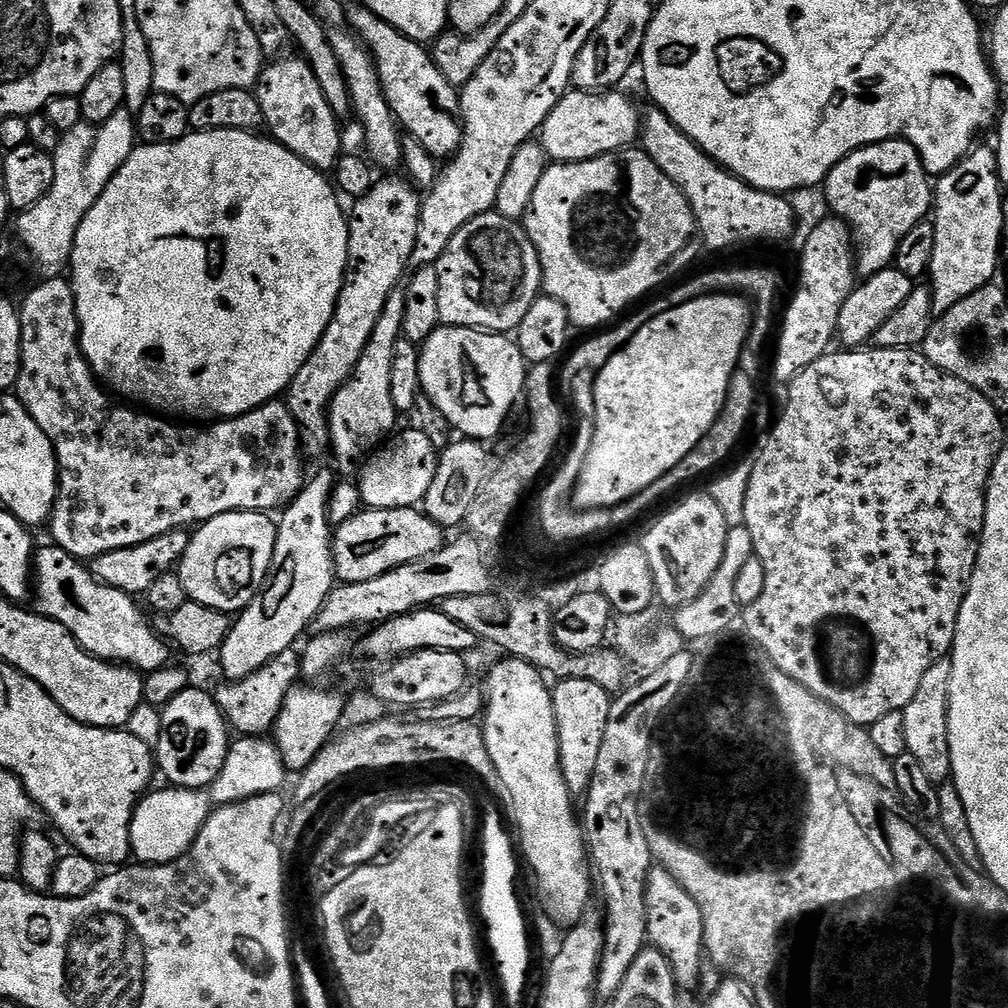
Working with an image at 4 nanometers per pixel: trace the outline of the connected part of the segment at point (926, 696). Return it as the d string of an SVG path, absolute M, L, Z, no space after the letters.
M945 658L934 662L926 674L922 674L922 683L914 698L904 707L905 742L907 752L912 754L930 782L939 786L951 777L952 759L950 758L950 734L948 733L948 699L950 698L950 678L952 661Z

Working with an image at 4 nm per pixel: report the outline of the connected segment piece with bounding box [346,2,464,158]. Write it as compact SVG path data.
M359 2L346 8L346 24L364 43L376 64L382 82L382 94L396 115L396 122L407 135L418 138L431 156L455 156L464 137L460 123L460 94L457 85L450 83L432 61L432 53L419 40L404 36L390 22L378 18Z

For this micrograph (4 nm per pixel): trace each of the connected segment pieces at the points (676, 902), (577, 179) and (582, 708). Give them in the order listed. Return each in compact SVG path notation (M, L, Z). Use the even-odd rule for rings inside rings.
M653 867L646 886L646 926L651 947L669 960L673 977L681 989L690 988L700 974L700 966L706 962L704 950L704 923L698 902L686 894L686 890L665 868Z
M636 146L573 164L549 163L522 223L540 255L543 291L566 306L577 329L603 329L615 312L678 275L702 248L692 207L682 190Z
M561 680L551 689L554 718L560 743L560 769L568 791L573 797L580 798L587 793L594 762L598 762L598 754L602 751L602 734L606 734L606 722L610 718L610 706L613 697L602 686L594 686L594 682L581 680Z

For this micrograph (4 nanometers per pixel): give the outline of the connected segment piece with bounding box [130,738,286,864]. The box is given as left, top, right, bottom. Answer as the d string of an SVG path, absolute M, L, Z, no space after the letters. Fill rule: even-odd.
M236 738L214 782L206 790L167 786L161 792L149 791L136 806L130 826L131 855L142 864L168 864L191 848L200 828L214 806L236 804L258 794L280 792L286 769L275 743L268 738Z

